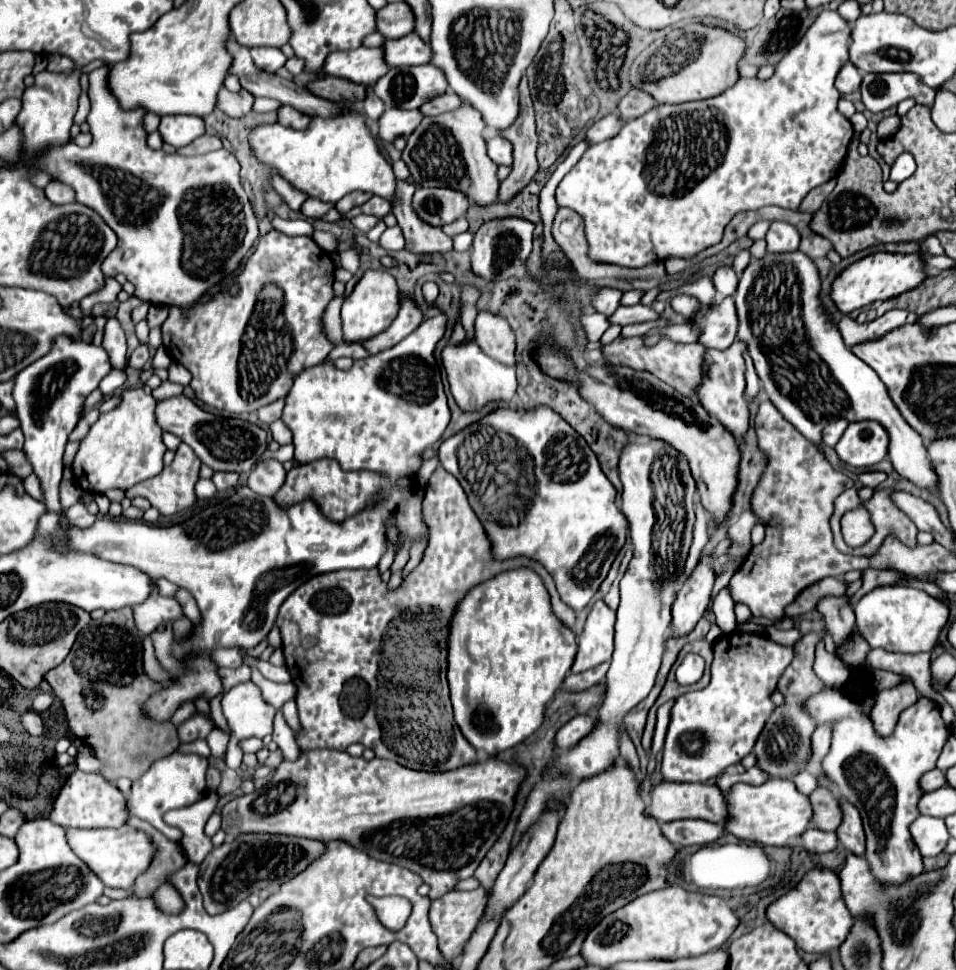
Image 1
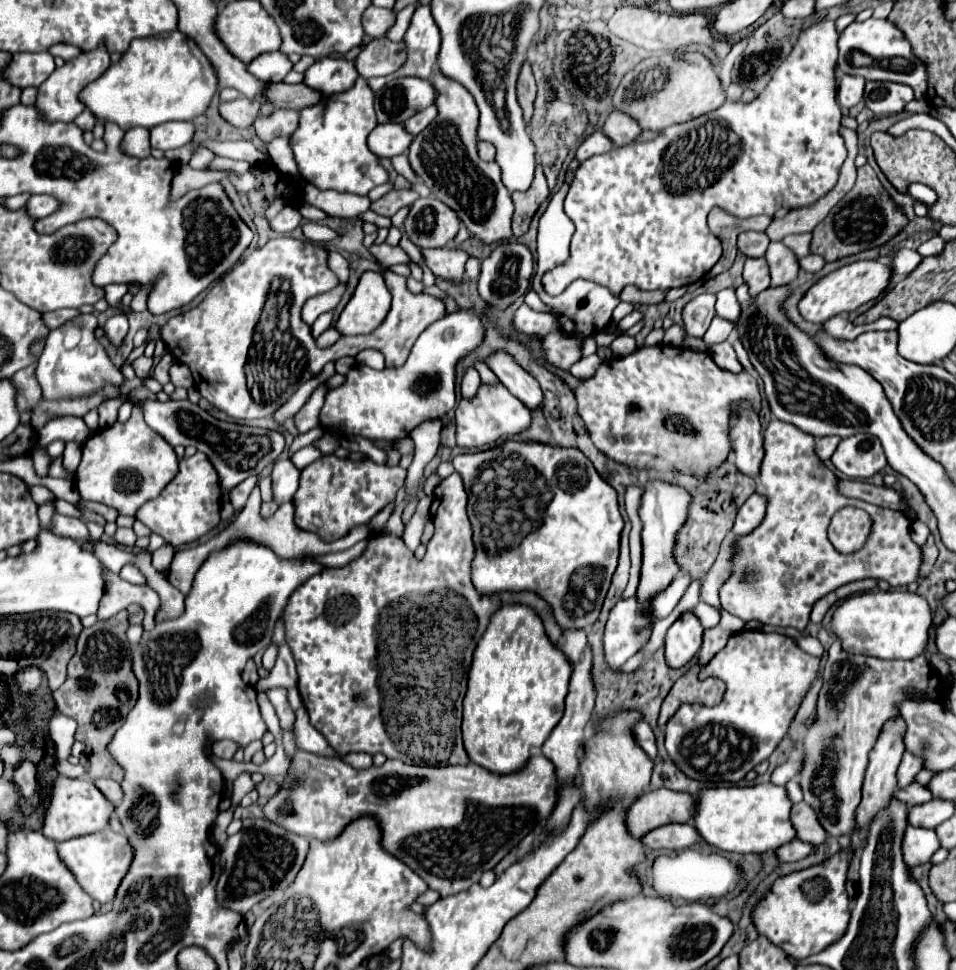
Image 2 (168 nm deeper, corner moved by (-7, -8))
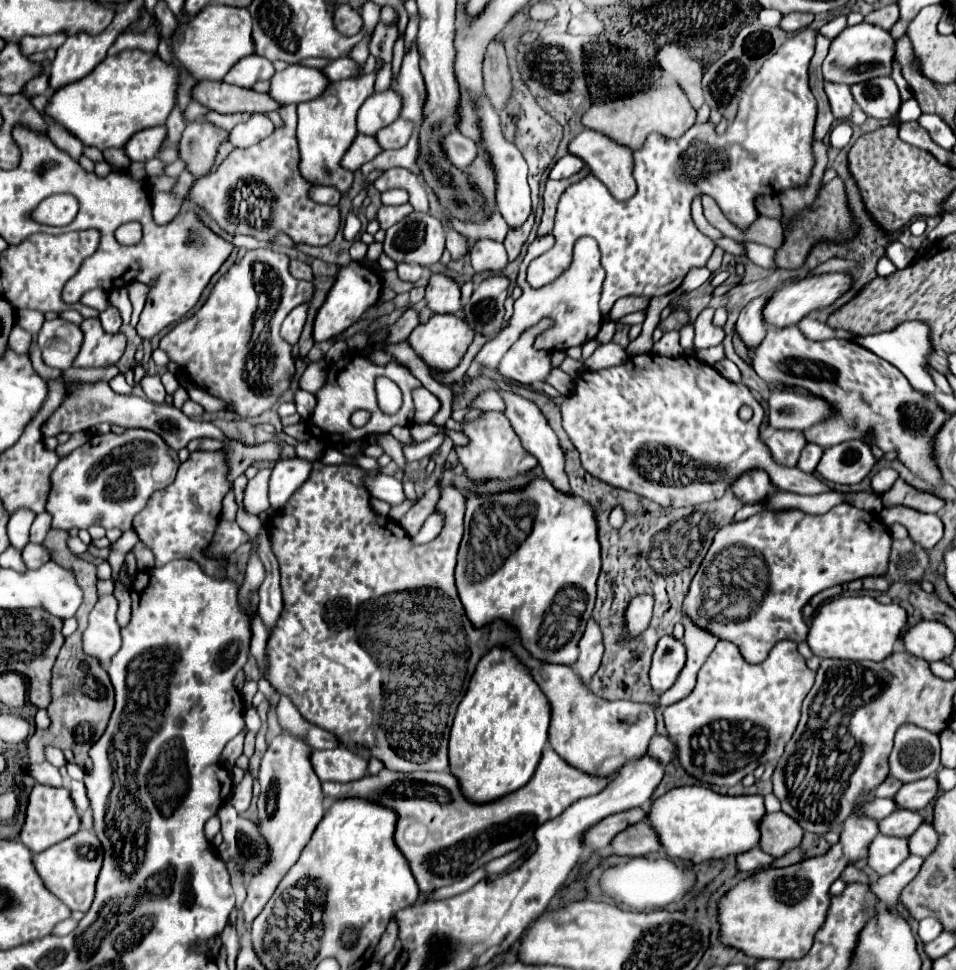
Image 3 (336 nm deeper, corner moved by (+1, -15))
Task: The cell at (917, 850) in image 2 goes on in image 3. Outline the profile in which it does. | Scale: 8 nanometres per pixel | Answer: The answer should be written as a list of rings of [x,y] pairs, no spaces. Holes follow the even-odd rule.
[[[876,836],[870,844],[868,854],[868,866],[872,866],[878,874],[890,874],[896,870],[898,864],[902,864],[910,856],[908,840],[906,838],[894,838],[894,836]]]

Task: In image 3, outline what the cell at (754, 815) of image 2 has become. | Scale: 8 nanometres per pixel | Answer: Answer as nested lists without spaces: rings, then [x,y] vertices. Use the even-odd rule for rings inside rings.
[[[704,786],[674,788],[648,808],[648,822],[658,832],[666,856],[696,864],[738,856],[760,846],[760,820],[764,816],[764,796],[722,796]]]

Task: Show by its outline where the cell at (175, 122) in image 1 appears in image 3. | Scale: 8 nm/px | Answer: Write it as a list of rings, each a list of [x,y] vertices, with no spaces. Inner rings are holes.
[[[154,126],[154,128],[136,132],[124,146],[128,158],[136,160],[136,162],[148,162],[150,158],[158,156],[158,152],[166,140],[166,132],[168,132],[166,126]]]

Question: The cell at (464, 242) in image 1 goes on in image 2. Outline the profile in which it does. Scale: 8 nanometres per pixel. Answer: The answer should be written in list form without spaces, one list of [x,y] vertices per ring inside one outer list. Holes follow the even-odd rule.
[[[470,257],[466,263],[466,279],[468,283],[476,283],[480,275],[481,262],[476,257]]]

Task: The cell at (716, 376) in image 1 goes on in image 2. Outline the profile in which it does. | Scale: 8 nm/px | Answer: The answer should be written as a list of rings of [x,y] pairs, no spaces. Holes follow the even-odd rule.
[[[740,405],[740,409],[736,409],[736,421],[732,421],[732,447],[736,469],[748,477],[756,477],[760,473],[764,447],[758,415],[752,413],[748,405]]]

